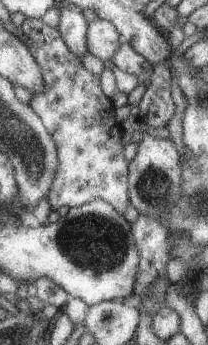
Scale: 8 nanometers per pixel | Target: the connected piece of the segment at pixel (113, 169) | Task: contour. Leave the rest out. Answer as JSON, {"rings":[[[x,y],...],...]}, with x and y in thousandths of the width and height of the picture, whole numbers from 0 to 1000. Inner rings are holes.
{"rings":[[[120,52],[96,81],[139,119],[120,136],[139,139],[207,229],[197,270],[135,267],[135,307],[202,351],[274,435],[279,481],[221,571],[245,612],[303,594],[356,603],[486,577],[587,620],[620,594],[615,472],[591,461],[587,374],[553,351],[534,290],[486,264],[481,220],[399,194],[380,168],[322,142],[274,81],[168,52]]]}

